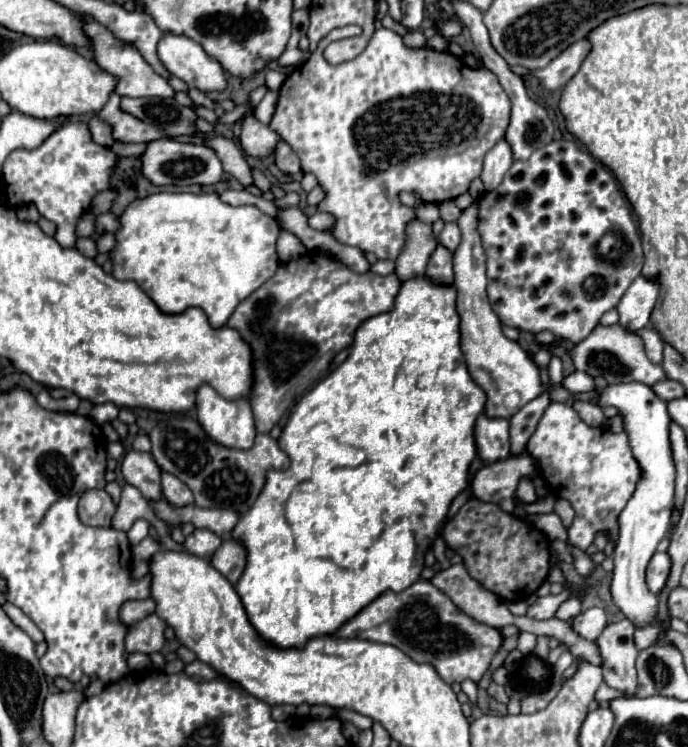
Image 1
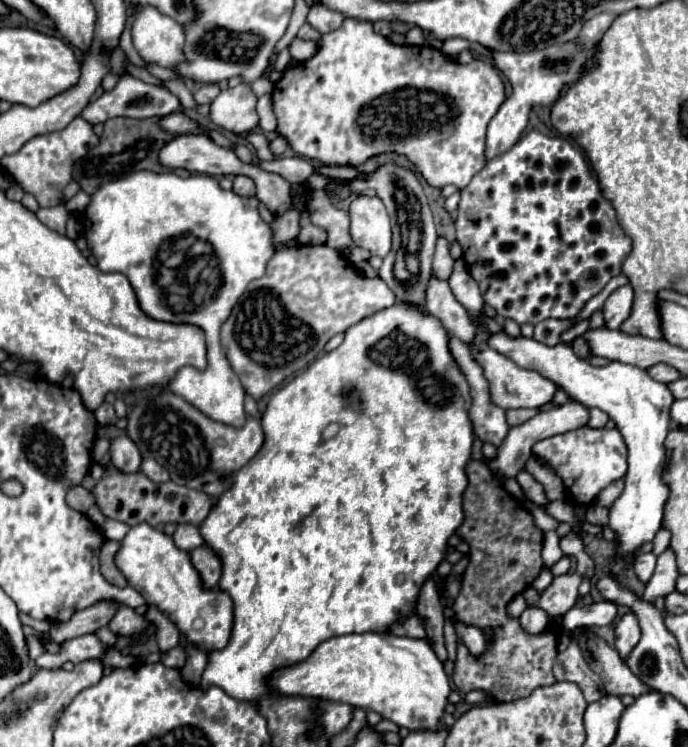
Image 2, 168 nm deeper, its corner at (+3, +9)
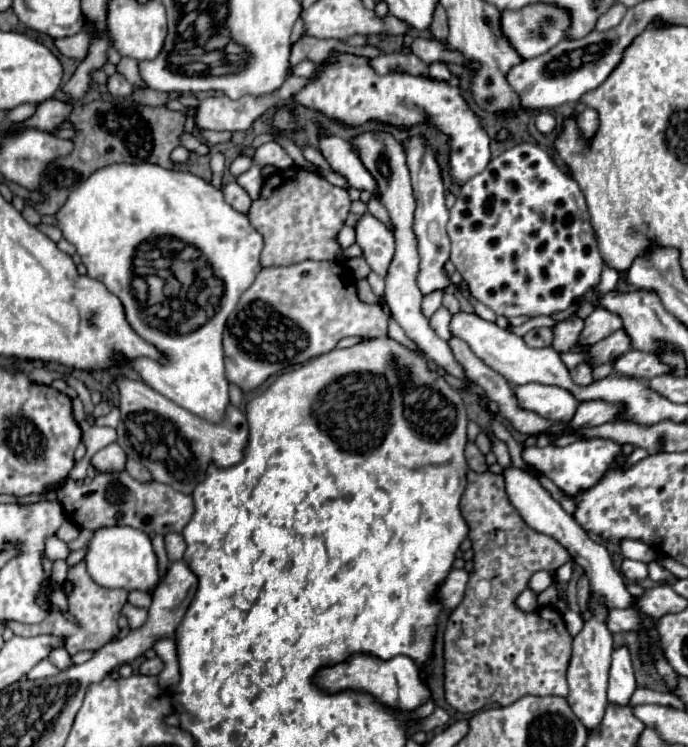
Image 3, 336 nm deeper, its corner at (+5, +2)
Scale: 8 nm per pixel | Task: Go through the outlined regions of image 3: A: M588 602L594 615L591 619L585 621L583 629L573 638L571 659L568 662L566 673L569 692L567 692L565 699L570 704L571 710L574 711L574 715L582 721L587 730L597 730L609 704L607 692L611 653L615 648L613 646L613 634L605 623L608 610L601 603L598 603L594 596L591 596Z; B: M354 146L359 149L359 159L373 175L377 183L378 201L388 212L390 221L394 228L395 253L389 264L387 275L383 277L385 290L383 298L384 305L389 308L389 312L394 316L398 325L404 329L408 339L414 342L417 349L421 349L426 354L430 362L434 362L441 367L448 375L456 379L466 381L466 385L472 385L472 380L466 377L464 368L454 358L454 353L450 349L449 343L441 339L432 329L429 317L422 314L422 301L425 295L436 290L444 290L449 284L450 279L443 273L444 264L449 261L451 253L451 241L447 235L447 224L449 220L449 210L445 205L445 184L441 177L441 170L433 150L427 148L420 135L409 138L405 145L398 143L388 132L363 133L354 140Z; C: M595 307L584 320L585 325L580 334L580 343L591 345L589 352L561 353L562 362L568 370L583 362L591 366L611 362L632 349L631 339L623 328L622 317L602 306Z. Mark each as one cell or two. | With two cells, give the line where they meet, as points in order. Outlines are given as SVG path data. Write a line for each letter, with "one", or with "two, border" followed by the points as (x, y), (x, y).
A: one
B: two, border (403, 146), (416, 204), (412, 226), (417, 239), (419, 259), (416, 281), (424, 296)
C: two, border (622, 328), (617, 328), (591, 346)

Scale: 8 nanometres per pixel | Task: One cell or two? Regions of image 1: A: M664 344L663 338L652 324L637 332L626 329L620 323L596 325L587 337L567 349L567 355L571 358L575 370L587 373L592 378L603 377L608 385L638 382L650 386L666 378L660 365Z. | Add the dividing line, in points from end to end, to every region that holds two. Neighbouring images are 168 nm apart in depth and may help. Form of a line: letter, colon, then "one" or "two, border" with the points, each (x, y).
A: two, border (637, 332), (642, 339), (646, 355), (653, 362), (659, 364)

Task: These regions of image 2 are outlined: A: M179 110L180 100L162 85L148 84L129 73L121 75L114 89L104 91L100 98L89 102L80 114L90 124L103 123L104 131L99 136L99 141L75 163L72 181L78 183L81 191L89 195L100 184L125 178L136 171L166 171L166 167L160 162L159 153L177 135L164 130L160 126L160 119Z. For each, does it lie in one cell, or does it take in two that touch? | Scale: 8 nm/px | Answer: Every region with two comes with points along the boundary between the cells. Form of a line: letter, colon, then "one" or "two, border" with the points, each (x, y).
A: two, border (160, 117), (153, 115), (151, 117), (134, 118), (120, 115), (110, 117), (103, 123)

